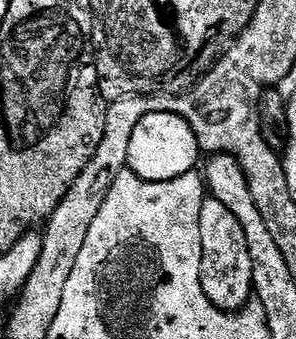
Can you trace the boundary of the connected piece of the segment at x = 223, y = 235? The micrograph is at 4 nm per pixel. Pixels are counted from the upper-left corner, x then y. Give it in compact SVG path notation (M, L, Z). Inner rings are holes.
M211 198L205 199L202 206L200 233L202 234L202 270L200 271L202 290L206 294L206 298L210 298L210 302L214 302L214 306L218 306L218 310L238 312L254 296L252 259L250 250L246 246L246 234L242 234L242 226L238 222L238 218L234 218L234 214L230 214L230 210L226 210L226 206L222 206L222 202Z

